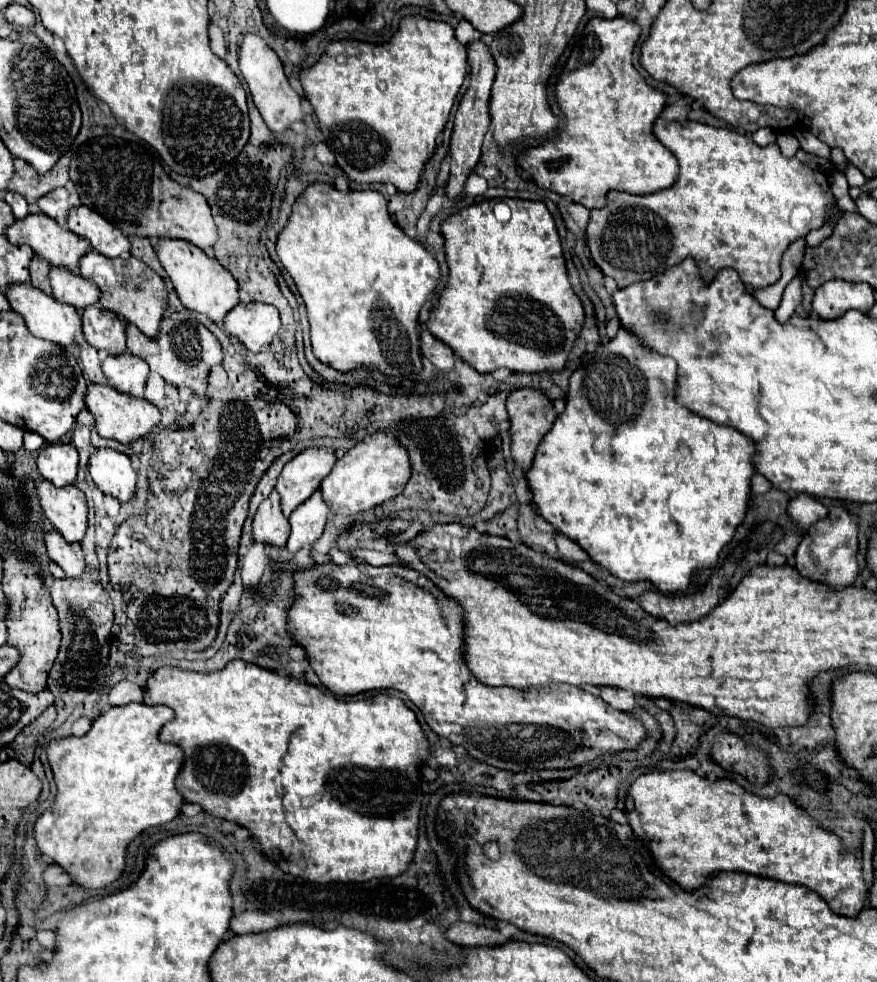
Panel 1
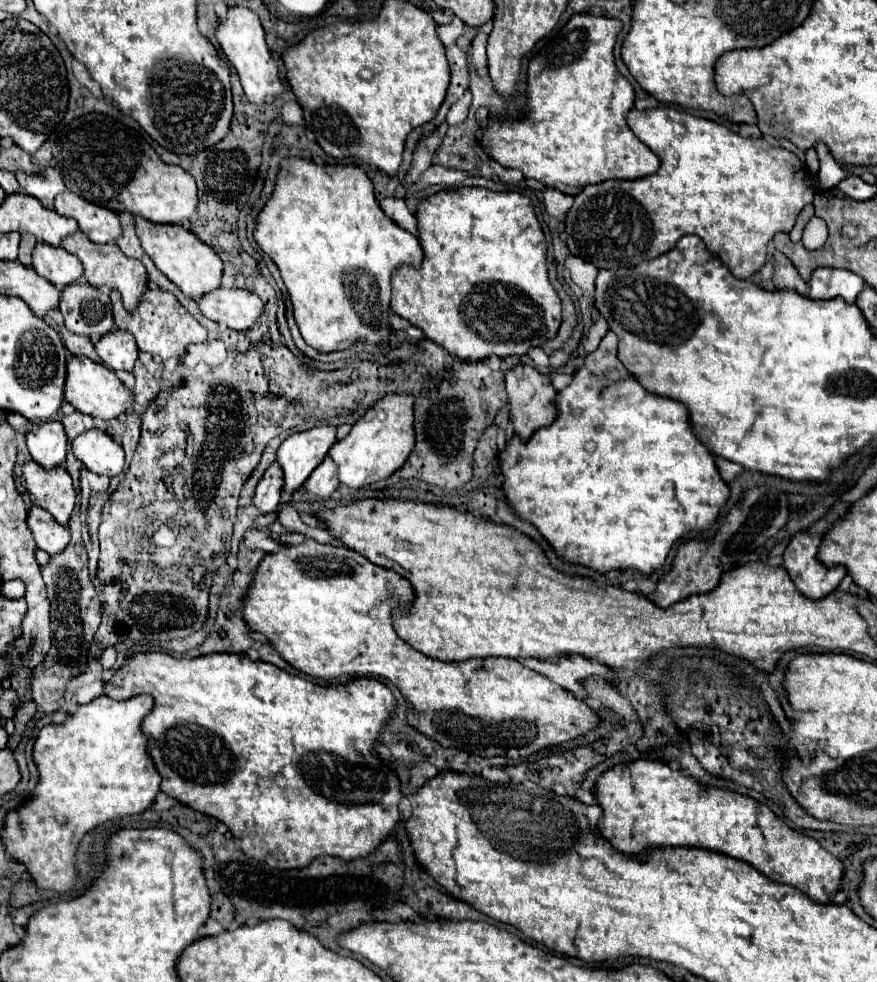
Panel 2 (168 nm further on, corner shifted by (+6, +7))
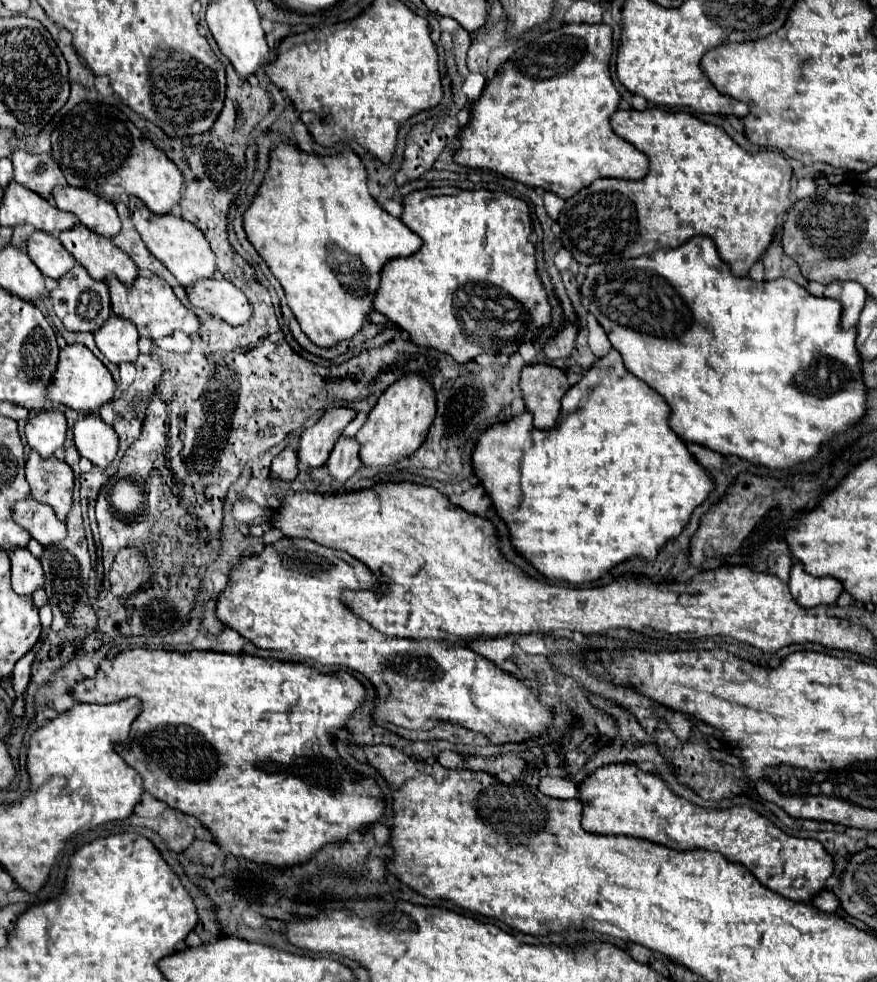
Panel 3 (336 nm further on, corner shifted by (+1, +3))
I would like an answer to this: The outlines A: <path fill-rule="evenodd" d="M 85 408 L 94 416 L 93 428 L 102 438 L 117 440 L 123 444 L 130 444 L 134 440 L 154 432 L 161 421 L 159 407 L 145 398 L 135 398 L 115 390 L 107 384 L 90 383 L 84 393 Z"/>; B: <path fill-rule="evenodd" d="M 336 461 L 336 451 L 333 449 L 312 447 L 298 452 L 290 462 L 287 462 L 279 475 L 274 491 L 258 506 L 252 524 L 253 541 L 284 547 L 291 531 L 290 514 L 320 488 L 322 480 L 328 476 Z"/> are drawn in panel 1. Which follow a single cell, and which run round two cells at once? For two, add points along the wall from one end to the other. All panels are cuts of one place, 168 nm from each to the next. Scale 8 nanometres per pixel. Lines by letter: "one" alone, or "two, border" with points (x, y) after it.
A: one
B: two, border (275, 488), (280, 497), (280, 509), (288, 517)

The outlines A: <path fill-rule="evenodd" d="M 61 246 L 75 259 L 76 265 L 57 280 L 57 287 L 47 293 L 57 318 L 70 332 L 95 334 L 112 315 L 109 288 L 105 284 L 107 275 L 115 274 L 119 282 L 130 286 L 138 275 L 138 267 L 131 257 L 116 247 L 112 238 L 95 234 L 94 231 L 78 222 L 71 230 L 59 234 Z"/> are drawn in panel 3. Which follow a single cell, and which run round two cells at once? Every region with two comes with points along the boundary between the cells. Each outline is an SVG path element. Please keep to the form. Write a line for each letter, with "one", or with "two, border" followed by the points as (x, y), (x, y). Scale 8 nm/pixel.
A: two, border (76, 263), (97, 281), (103, 282)

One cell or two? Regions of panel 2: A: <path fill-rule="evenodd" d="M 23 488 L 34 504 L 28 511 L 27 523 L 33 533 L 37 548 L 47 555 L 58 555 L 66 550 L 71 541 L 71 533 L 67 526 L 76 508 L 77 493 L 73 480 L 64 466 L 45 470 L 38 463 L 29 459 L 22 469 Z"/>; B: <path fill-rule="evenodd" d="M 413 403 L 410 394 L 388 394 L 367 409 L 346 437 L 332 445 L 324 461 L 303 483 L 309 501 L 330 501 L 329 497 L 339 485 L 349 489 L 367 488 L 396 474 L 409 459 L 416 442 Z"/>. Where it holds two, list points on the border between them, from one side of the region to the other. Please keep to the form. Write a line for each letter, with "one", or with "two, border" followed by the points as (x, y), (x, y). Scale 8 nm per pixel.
A: two, border (34, 506), (43, 508), (58, 523), (66, 527)
B: two, border (326, 456), (335, 464), (339, 484)

